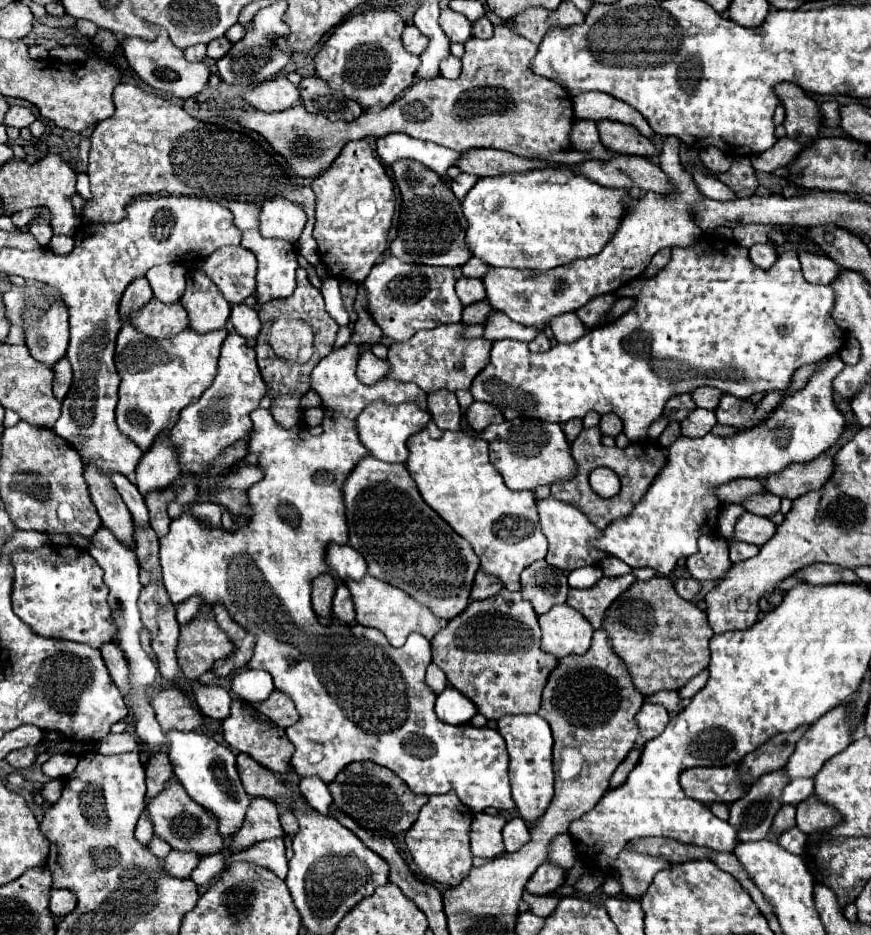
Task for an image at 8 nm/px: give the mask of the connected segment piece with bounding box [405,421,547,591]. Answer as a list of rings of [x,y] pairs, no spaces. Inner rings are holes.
[[[429,421],[425,429],[415,433],[407,441],[407,447],[409,459],[405,465],[413,481],[417,483],[417,489],[421,491],[425,503],[471,543],[477,557],[481,559],[481,571],[499,577],[509,591],[519,591],[521,571],[533,561],[543,559],[547,555],[547,539],[539,527],[533,491],[511,491],[503,483],[499,471],[489,461],[489,443],[485,439],[471,437],[463,431],[441,431],[433,421]]]

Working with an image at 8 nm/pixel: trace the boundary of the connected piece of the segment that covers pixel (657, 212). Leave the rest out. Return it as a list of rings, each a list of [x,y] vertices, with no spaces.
[[[667,137],[661,151],[659,167],[671,179],[673,191],[669,193],[651,193],[647,191],[639,199],[629,199],[625,203],[625,215],[619,221],[617,231],[609,243],[601,249],[599,255],[587,259],[575,259],[561,267],[545,271],[529,269],[511,269],[511,267],[489,267],[483,275],[483,285],[487,291],[489,305],[495,311],[505,313],[511,321],[535,327],[543,331],[549,321],[557,315],[571,313],[581,309],[589,299],[605,293],[613,293],[629,281],[637,279],[645,267],[651,263],[651,257],[665,247],[691,247],[703,235],[701,227],[695,223],[693,207],[697,207],[705,197],[695,185],[693,177],[683,169],[679,161],[679,139]]]

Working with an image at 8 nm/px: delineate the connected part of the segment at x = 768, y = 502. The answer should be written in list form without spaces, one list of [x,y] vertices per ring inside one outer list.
[[[773,493],[755,495],[755,499],[751,499],[751,503],[743,503],[743,507],[745,507],[749,513],[769,517],[769,515],[775,515],[775,513],[781,509],[781,499],[779,499],[777,495],[773,495]]]

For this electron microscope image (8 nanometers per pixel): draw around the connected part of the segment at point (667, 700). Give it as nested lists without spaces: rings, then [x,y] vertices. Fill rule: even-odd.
[[[659,691],[659,693],[653,693],[649,697],[645,697],[645,703],[659,703],[663,705],[669,713],[677,713],[679,711],[679,697],[675,691]]]

